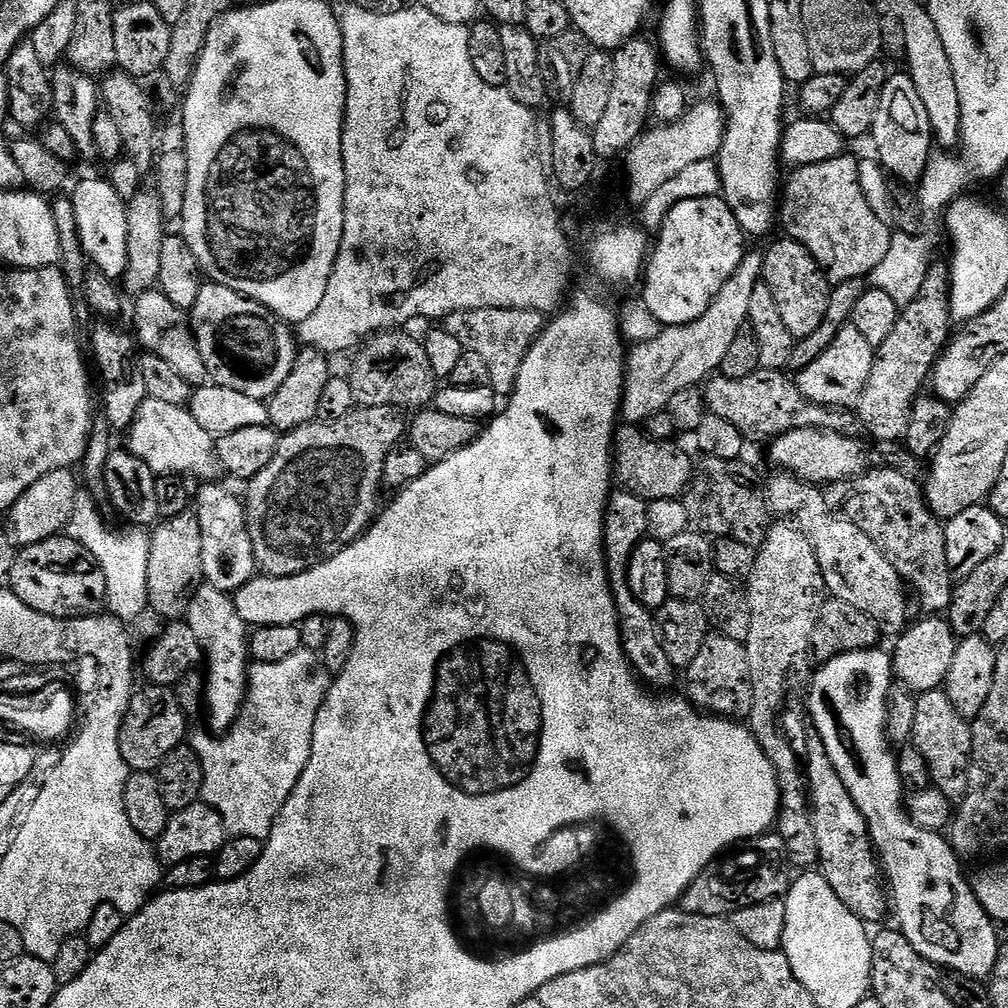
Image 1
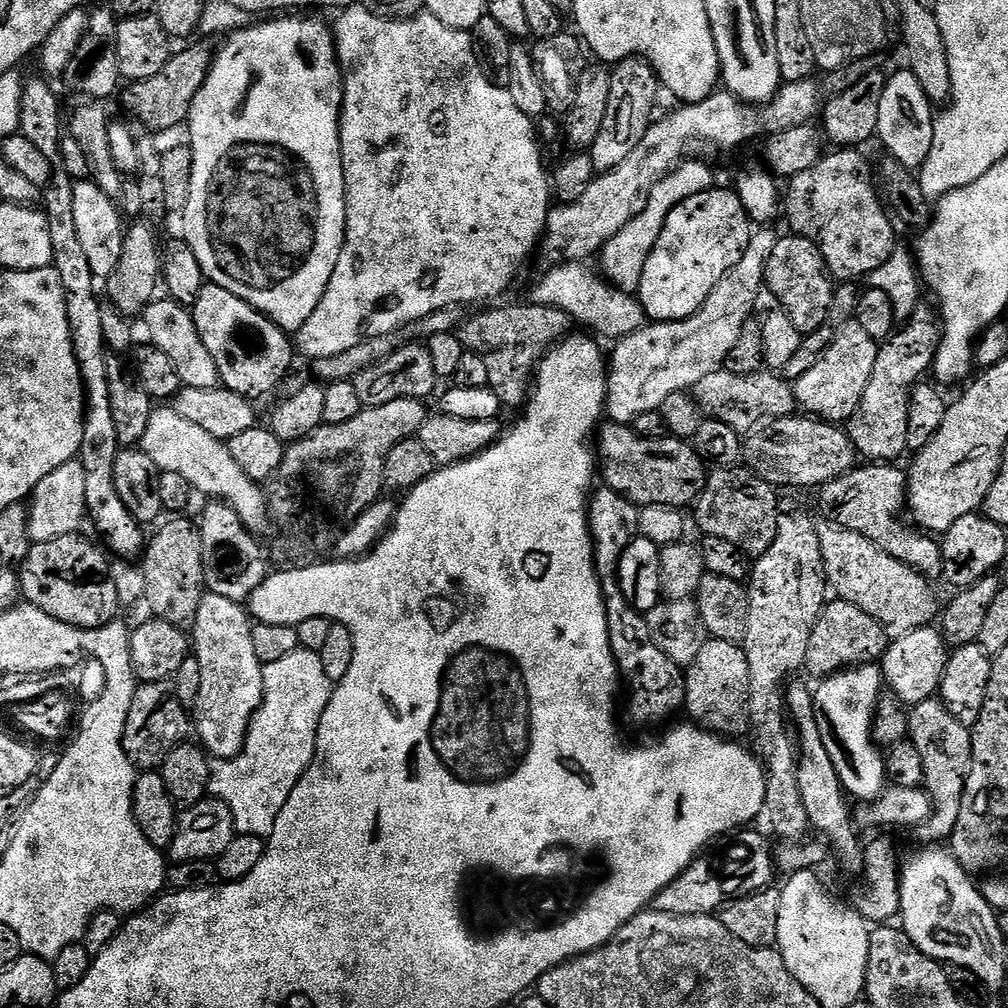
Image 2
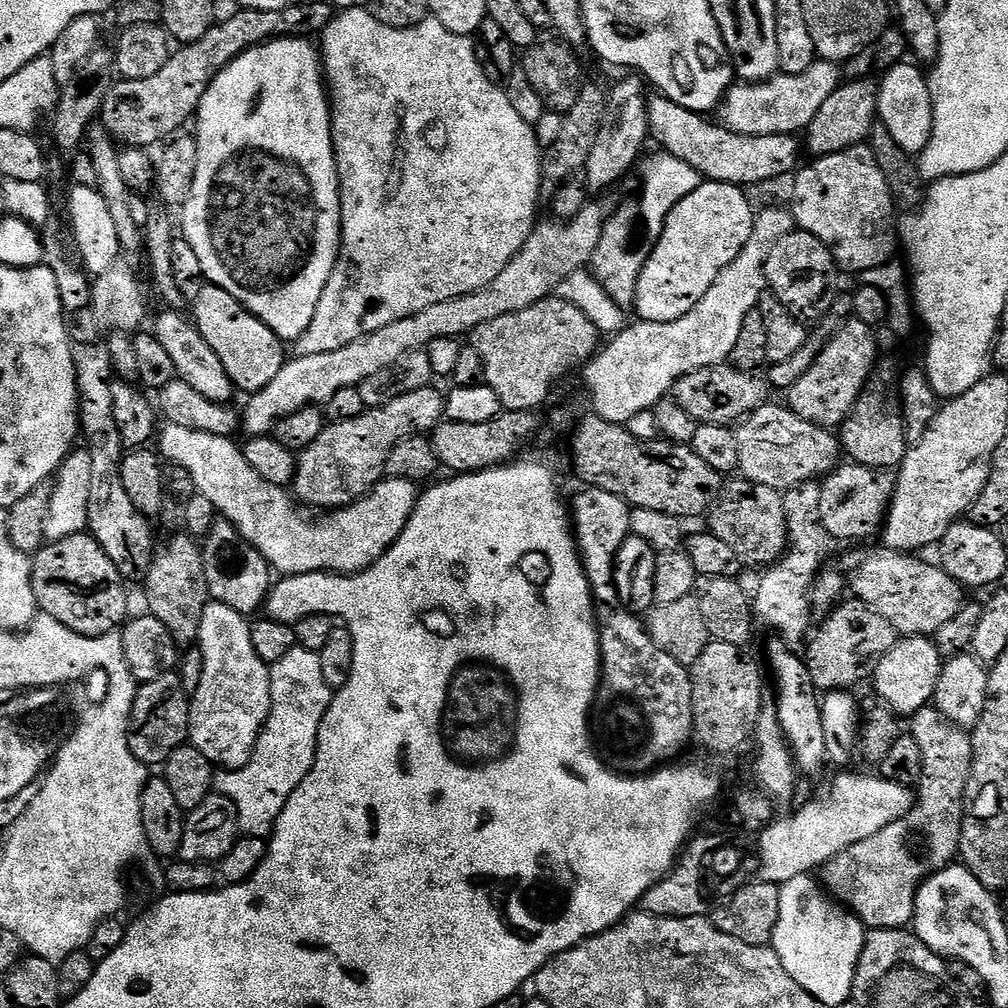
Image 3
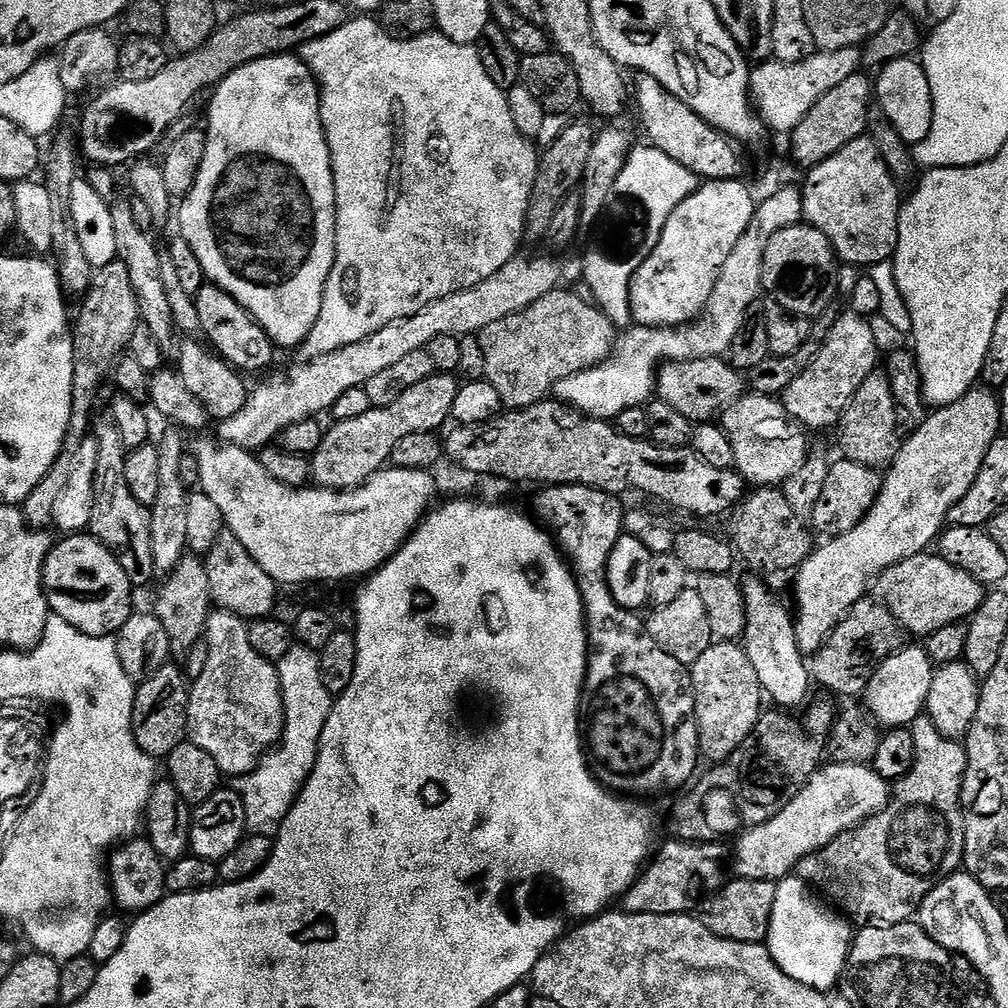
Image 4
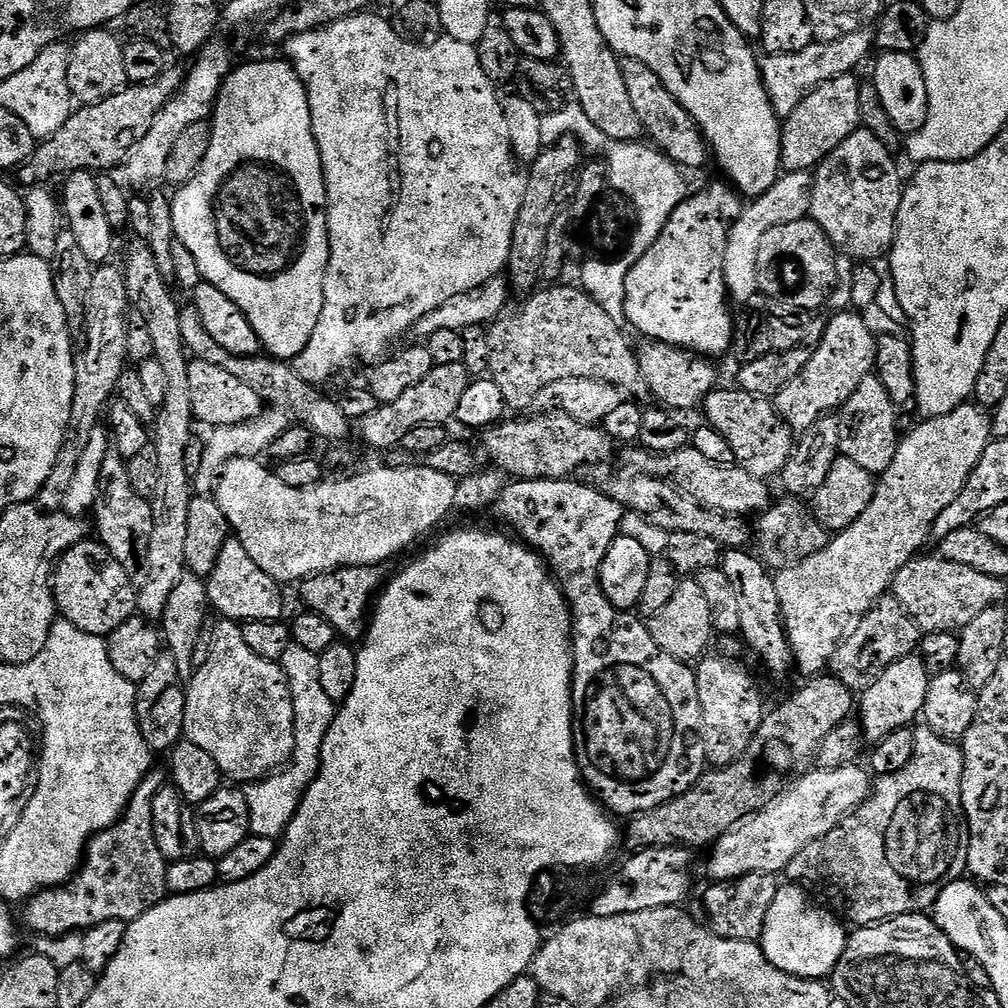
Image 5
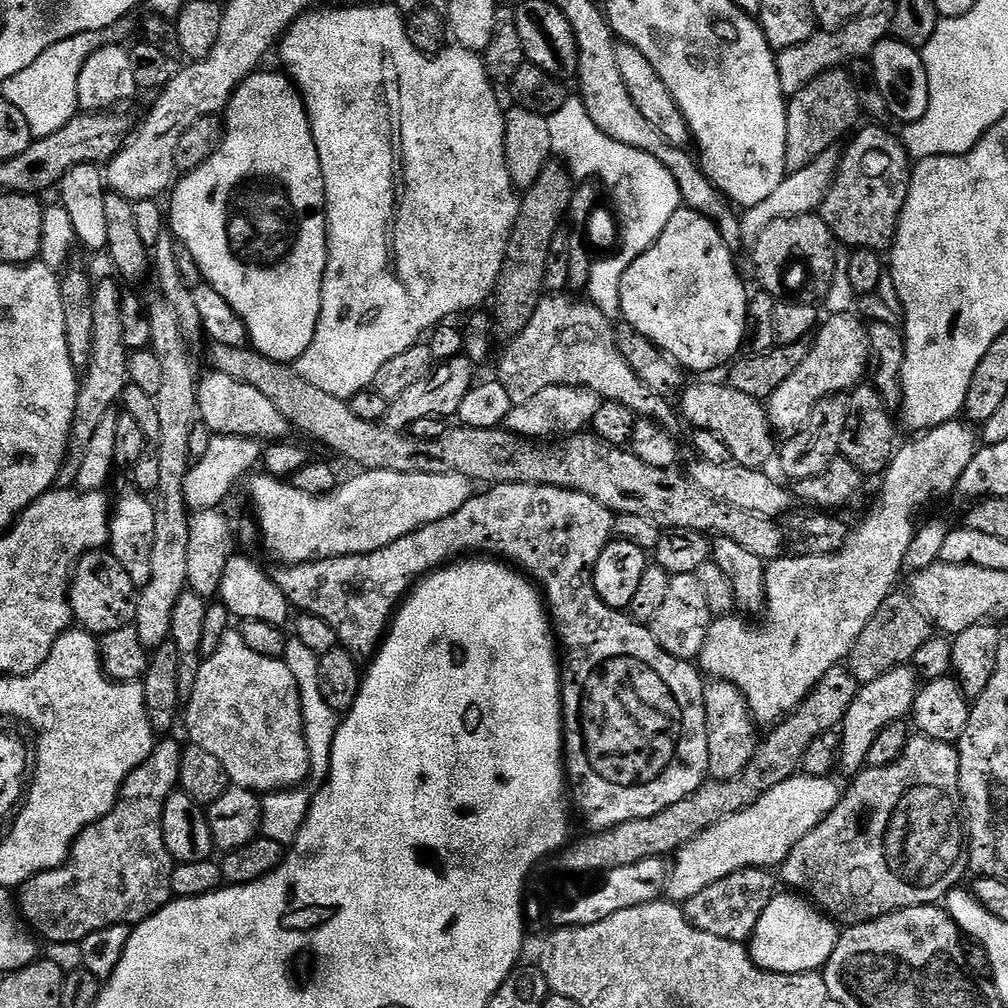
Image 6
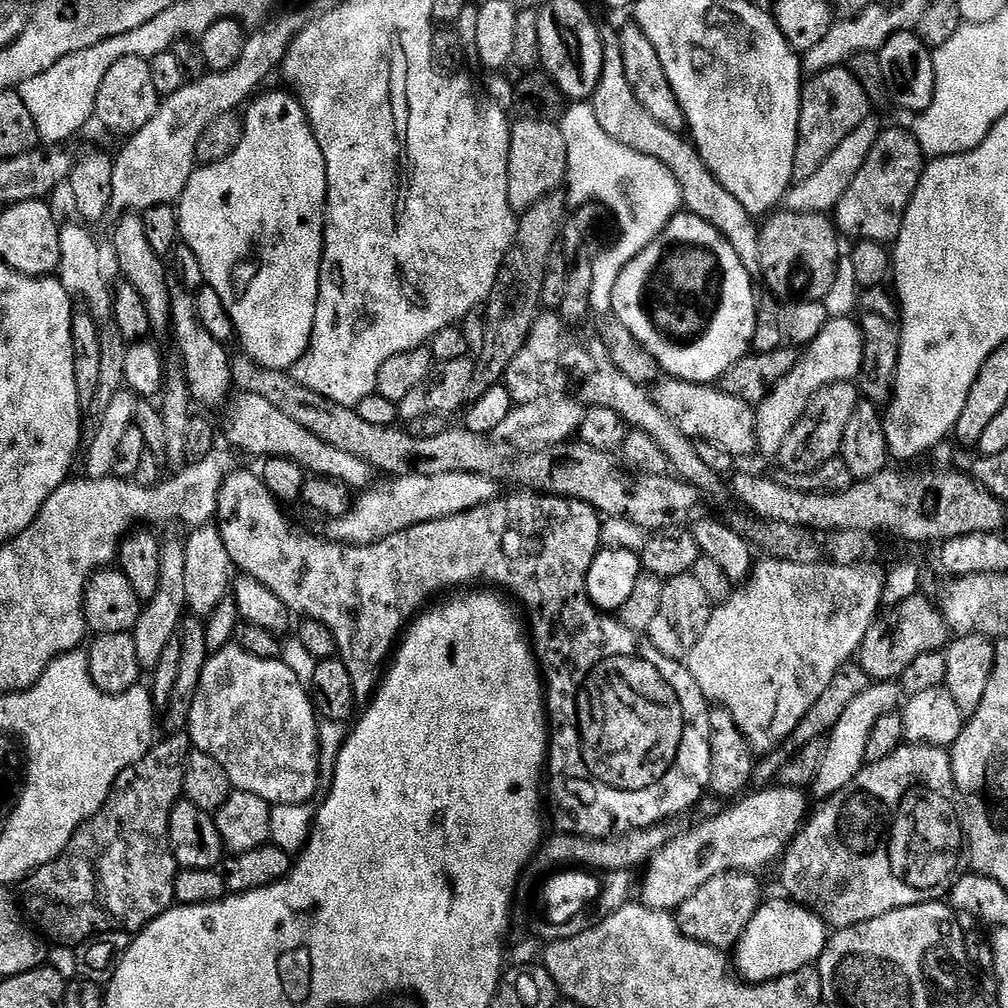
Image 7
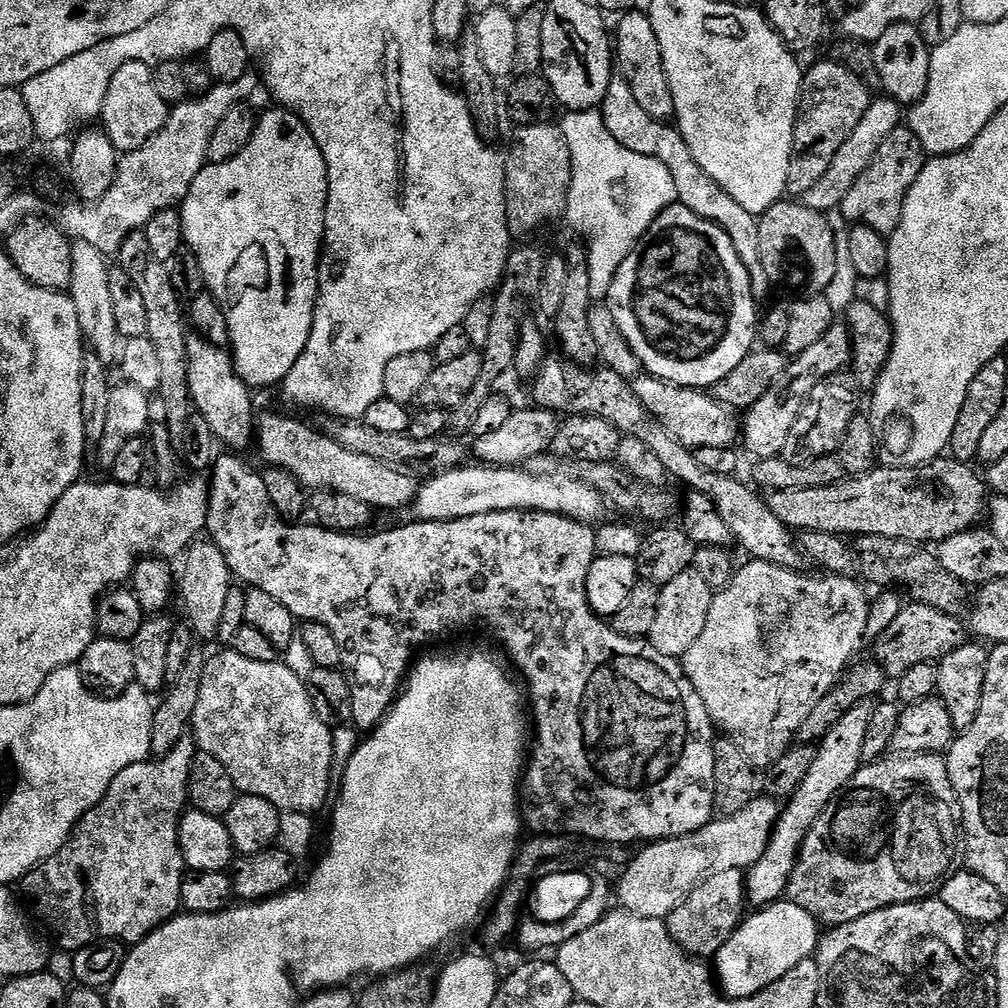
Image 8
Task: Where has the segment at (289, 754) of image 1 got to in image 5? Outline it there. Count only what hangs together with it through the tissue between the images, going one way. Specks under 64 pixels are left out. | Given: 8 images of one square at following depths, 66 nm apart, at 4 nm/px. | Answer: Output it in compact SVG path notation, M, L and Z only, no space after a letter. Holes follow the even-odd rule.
M293 643L278 661L280 669L288 679L294 702L294 750L291 760L283 768L262 780L249 783L243 789L246 806L250 810L248 831L251 835L279 841L298 810L300 797L312 785L320 769L322 742L326 742L326 734L330 734L330 726L336 717L338 704L328 697L326 690L322 690L322 677L318 674L319 661L317 653Z

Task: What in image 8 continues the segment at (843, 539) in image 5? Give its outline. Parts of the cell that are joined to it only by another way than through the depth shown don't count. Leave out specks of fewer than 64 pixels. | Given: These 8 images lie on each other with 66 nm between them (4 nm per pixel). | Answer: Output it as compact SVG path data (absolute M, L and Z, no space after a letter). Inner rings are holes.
M749 559L748 564L744 564L735 569L732 573L731 582L725 588L719 589L712 597L710 606L710 618L706 618L706 627L703 628L698 642L690 646L690 650L682 657L684 672L690 678L694 690L698 690L698 698L706 706L710 714L713 725L720 728L727 739L735 742L746 754L748 759L756 766L767 766L773 764L788 748L791 748L797 739L802 722L810 718L810 710L826 698L826 694L835 686L836 681L844 675L846 669L853 663L856 651L860 648L860 643L866 640L866 622L870 596L864 593L865 585L859 579L853 578L848 574L820 574L824 576L807 576L807 571L794 568L783 568L778 564L762 562L761 560Z

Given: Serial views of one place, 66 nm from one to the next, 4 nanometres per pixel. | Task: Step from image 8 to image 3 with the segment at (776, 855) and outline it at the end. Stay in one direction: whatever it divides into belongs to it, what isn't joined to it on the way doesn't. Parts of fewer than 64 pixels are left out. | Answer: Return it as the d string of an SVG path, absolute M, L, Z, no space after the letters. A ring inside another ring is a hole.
M906 636L897 639L896 645L878 662L874 673L875 695L885 700L901 718L911 718L918 710L933 703L938 678L944 669L944 660L938 654L935 639L927 636Z

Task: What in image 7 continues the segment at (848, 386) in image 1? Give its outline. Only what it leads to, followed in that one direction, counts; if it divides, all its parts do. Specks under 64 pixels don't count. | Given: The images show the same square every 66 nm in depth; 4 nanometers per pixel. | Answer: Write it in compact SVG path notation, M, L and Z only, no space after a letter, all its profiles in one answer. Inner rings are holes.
M833 315L822 326L822 334L814 338L814 342L803 349L802 355L797 359L794 370L770 390L770 394L755 409L756 413L756 446L759 455L779 457L782 442L790 438L790 430L805 419L808 403L818 394L818 390L827 384L846 384L855 381L862 370L864 357L864 343L862 330L855 319L848 316Z

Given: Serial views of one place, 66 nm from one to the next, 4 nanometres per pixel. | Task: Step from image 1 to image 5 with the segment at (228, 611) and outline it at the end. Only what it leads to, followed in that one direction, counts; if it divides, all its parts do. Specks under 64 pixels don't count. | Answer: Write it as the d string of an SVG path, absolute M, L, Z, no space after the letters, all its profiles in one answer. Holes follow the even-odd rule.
M221 619L214 627L214 642L206 664L193 671L186 684L184 701L183 739L194 742L194 746L206 750L214 762L218 762L221 773L229 781L255 782L284 767L292 758L294 750L294 702L290 694L288 679L279 663L258 658L246 642L242 642L242 630L235 620Z

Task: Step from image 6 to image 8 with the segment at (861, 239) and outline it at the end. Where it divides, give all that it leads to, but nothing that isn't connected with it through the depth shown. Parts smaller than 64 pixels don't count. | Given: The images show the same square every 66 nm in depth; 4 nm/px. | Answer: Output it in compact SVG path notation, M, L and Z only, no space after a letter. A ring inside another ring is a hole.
M907 126L895 128L878 146L870 166L850 186L850 194L841 202L839 215L848 219L849 225L865 224L878 230L885 238L891 237L902 222L902 210L906 202L906 194L910 194L910 186L918 182L918 174L922 174L926 163L926 153L922 142Z

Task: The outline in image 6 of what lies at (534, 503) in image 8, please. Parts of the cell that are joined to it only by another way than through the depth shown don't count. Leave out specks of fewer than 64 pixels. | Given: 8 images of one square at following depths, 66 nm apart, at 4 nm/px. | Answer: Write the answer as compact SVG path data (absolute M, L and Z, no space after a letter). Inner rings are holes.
M364 470L356 474L360 476L345 484L343 481L324 496L302 494L302 490L293 488L291 483L267 474L259 475L251 477L252 504L256 507L264 548L280 566L311 564L313 560L325 560L331 556L361 556L382 550L382 546L390 546L398 538L406 538L406 534L462 510L474 495L473 481L462 474L398 474L394 470Z

